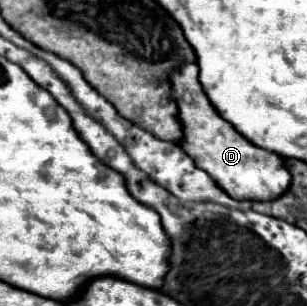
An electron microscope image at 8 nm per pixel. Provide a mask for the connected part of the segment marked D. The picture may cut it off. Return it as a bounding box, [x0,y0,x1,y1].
[169,63,291,201]

